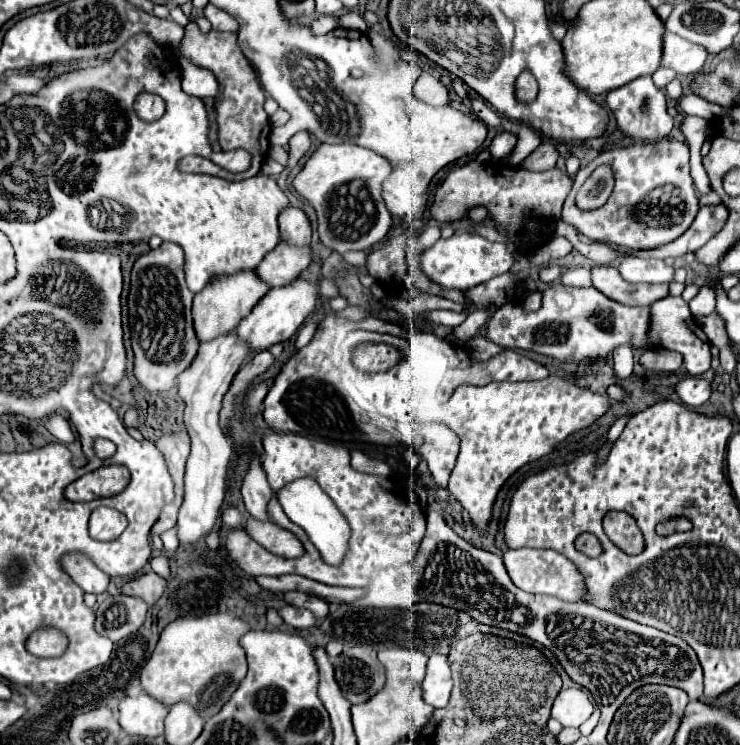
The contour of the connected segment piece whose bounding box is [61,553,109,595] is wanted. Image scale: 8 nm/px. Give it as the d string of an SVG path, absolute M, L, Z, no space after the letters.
M82 553L65 554L61 558L63 569L85 593L103 593L109 585L109 575L101 573L93 562Z

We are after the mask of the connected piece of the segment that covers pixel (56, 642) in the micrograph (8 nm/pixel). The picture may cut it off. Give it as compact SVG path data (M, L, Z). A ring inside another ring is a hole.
M43 627L43 629L35 631L29 637L27 647L37 657L57 657L57 655L61 655L65 651L67 641L65 641L65 637L57 629Z

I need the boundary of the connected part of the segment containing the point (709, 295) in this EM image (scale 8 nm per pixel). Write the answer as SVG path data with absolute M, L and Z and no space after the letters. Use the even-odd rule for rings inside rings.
M711 283L703 285L699 289L699 293L689 302L689 308L693 317L698 318L701 316L709 315L715 311L716 295L713 291L715 287Z

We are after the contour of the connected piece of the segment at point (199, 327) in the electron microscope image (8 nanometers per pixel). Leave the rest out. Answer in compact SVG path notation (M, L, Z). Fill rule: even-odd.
M243 271L231 277L215 277L213 281L209 281L207 287L199 291L193 299L193 329L197 333L199 343L205 343L235 331L239 321L245 315L249 315L249 311L267 291L269 287L265 287L265 283L261 283L253 271Z

